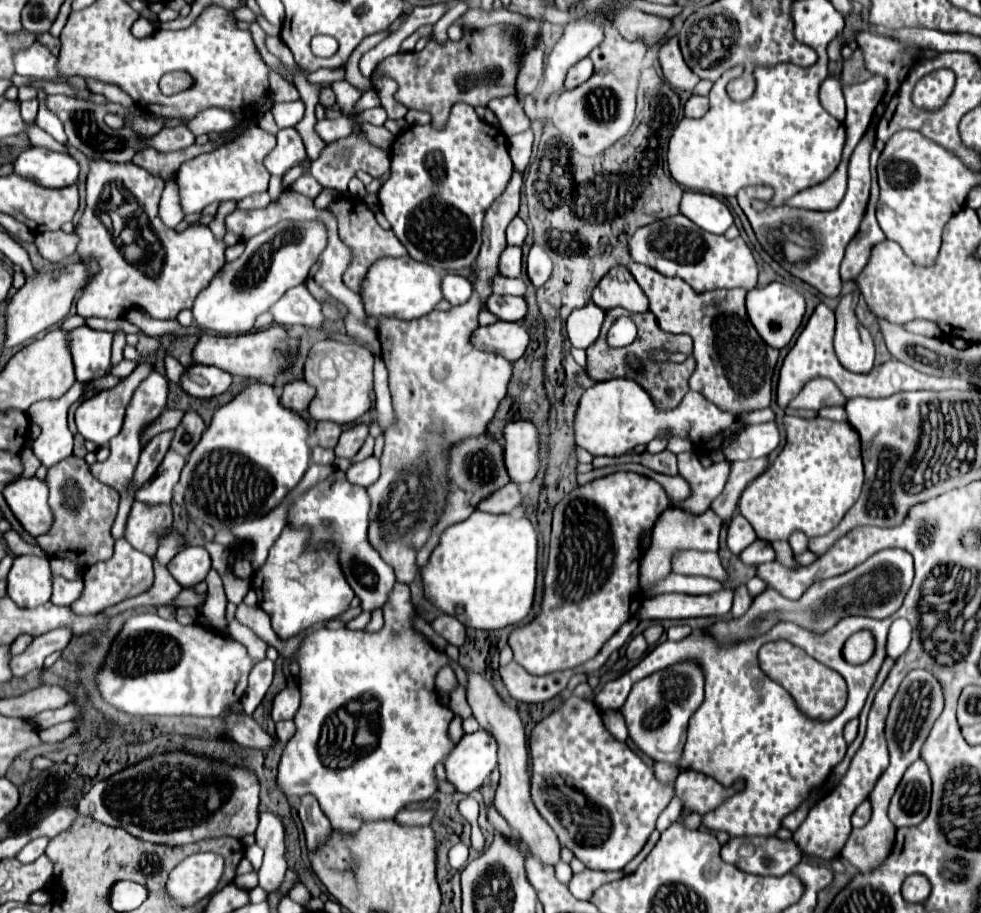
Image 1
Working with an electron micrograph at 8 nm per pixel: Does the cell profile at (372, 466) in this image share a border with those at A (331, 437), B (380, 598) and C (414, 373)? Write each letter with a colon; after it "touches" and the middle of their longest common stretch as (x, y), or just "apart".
A: apart
B: touches (353, 483)
C: touches (379, 474)

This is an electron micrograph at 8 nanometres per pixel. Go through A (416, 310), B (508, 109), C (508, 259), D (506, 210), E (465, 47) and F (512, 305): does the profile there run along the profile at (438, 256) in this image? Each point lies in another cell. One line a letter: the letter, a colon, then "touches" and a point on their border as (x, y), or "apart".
A: touches (424, 262)
B: touches (503, 131)
C: apart
D: touches (485, 214)
E: touches (450, 113)
F: apart

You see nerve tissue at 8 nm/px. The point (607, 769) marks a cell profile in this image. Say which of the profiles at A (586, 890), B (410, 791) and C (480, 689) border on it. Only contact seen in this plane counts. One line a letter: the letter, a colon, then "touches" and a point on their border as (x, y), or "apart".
A: touches (604, 871)
B: apart
C: touches (534, 803)

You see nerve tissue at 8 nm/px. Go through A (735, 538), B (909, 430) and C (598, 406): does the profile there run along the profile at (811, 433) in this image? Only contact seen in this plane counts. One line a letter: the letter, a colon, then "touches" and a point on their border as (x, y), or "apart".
A: touches (749, 523)
B: touches (861, 488)
C: apart

